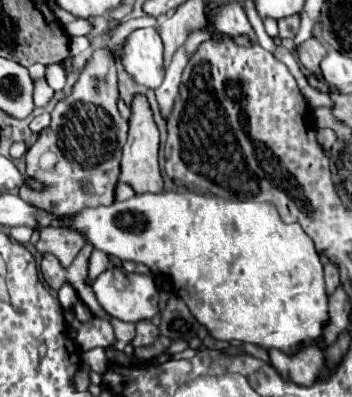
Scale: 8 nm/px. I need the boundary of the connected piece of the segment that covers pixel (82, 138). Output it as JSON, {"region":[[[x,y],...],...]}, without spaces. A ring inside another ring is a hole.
{"region":[[[141,16],[119,24],[111,40],[93,52],[93,58],[81,72],[81,78],[73,86],[73,94],[57,102],[51,112],[51,124],[39,134],[39,140],[27,152],[27,176],[33,176],[45,184],[45,192],[33,192],[21,188],[19,196],[29,204],[43,208],[53,214],[73,216],[81,208],[111,204],[115,200],[115,186],[119,178],[121,148],[127,140],[127,120],[121,118],[117,110],[117,72],[115,54],[121,52],[129,34],[139,28],[157,26],[157,18]],[[93,172],[109,174],[109,184],[105,190],[93,188]]]}

